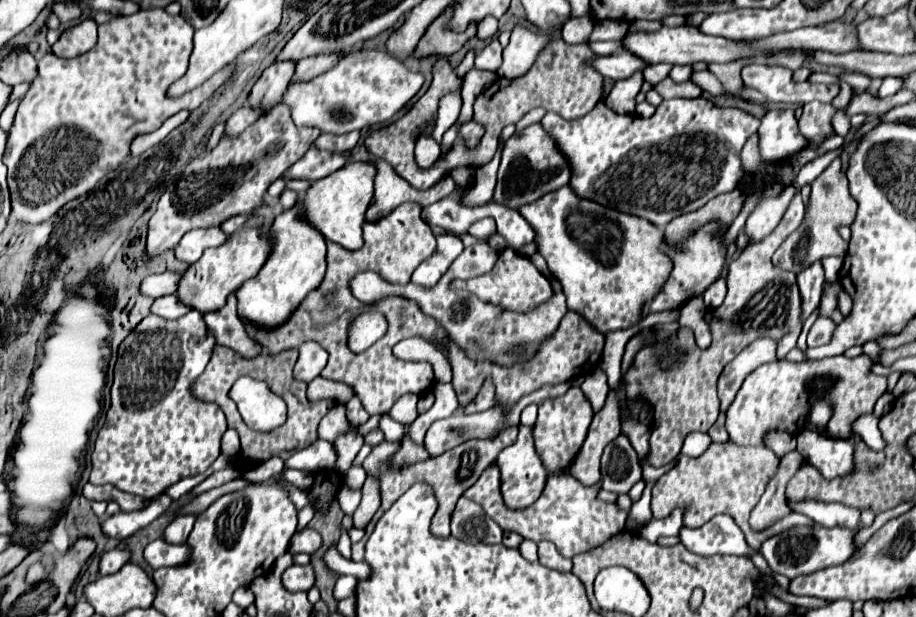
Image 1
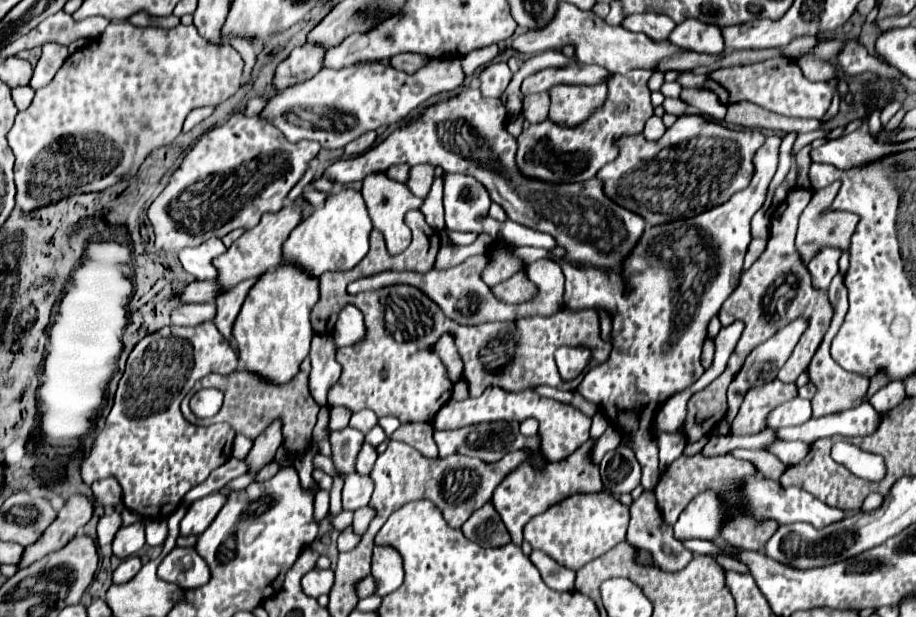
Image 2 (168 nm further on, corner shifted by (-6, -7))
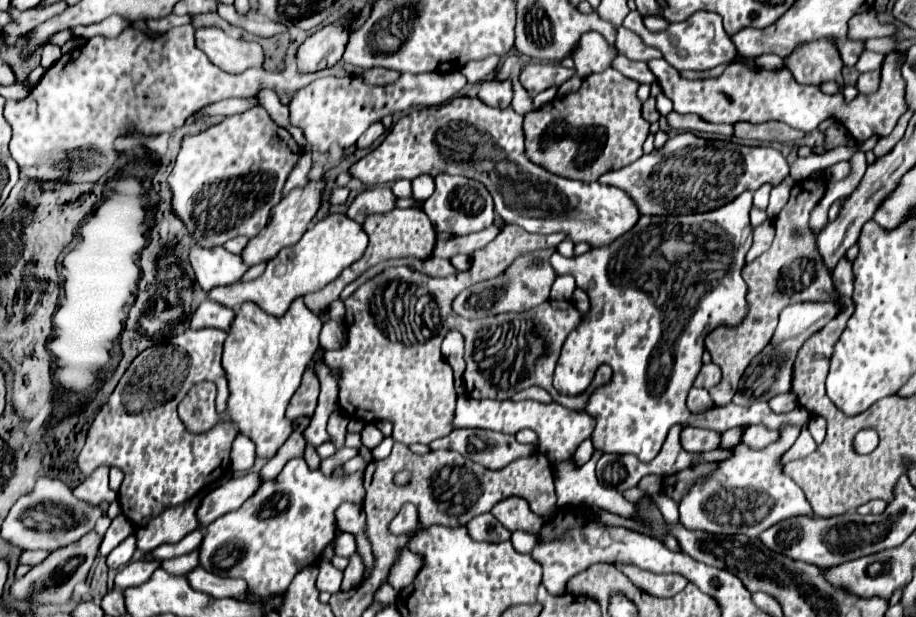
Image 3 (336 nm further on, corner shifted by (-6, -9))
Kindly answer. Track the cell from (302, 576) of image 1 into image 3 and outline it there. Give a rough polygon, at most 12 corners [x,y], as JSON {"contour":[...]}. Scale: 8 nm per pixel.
{"contour":[[320,560],[318,592],[338,592],[342,572]]}

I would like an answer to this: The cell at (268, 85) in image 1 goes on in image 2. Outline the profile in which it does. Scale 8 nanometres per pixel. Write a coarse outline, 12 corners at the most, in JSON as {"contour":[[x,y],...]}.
{"contour":[[302,44],[278,66],[274,90],[318,74],[322,46]]}

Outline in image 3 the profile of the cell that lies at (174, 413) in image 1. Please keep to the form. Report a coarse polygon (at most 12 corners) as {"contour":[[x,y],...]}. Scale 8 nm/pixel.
{"contour":[[186,330],[132,360],[76,466],[124,472],[136,528],[230,468],[238,432],[190,434],[194,384],[230,394],[226,332]]}

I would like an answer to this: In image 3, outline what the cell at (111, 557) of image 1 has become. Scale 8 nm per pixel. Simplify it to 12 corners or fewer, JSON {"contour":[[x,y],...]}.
{"contour":[[160,560],[126,564],[116,586],[126,590],[140,586],[160,566]]}

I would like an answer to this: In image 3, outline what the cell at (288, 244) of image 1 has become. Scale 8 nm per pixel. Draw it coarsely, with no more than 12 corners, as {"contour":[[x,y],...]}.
{"contour":[[236,312],[222,356],[226,412],[274,458],[322,320]]}

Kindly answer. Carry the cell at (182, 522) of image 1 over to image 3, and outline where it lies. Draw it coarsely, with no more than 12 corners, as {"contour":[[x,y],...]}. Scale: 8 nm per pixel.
{"contour":[[258,474],[210,490],[196,510],[206,528],[240,508],[260,486]]}

